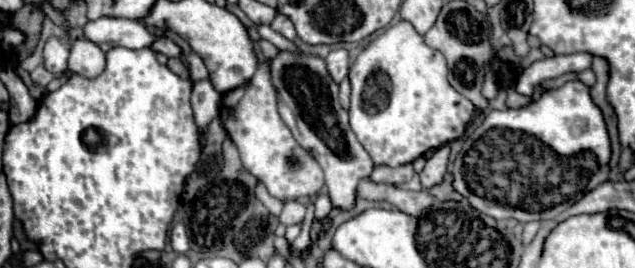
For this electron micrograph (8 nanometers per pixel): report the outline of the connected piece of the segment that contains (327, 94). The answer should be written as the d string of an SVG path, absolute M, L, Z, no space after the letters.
M281 51L271 65L271 81L277 89L279 115L291 129L297 143L307 149L325 173L325 185L335 209L349 211L355 207L355 185L361 177L369 177L375 169L373 159L361 147L349 125L349 113L339 105L339 85L327 73L325 61L315 55L295 57Z

